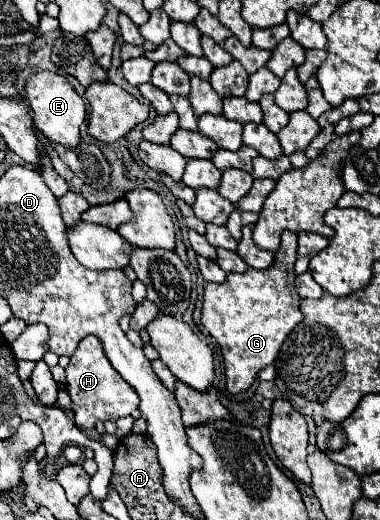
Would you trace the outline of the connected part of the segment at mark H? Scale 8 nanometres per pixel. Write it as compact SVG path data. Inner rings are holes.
M96 336L84 338L76 352L70 358L70 364L66 368L66 390L72 398L70 410L74 416L74 424L82 430L94 428L98 420L118 420L122 416L130 416L138 408L138 394L136 390L122 380L122 376L112 368L108 358L104 356L104 348Z

